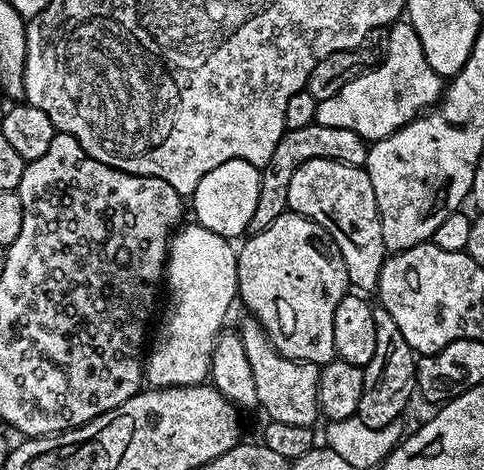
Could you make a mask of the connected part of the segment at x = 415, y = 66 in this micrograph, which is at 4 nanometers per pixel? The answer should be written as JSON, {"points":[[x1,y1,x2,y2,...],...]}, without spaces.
{"points":[[397,22,388,29,385,54,380,64,359,78,347,82,343,90,317,102,316,123,355,130,367,142,376,142,398,132,404,124,432,109,443,96,443,77,431,70,419,34,408,22]]}

